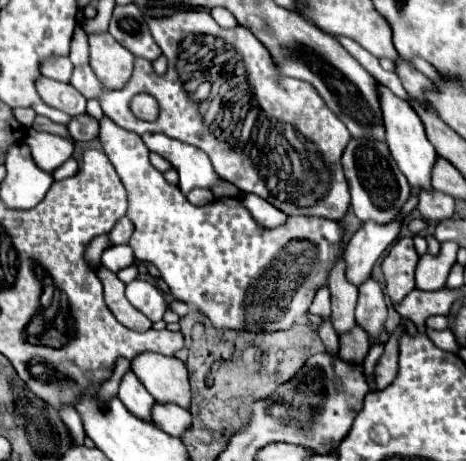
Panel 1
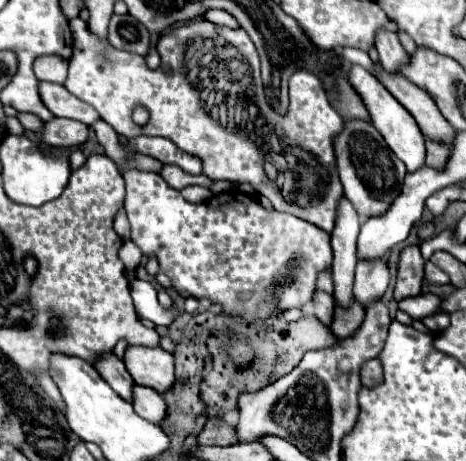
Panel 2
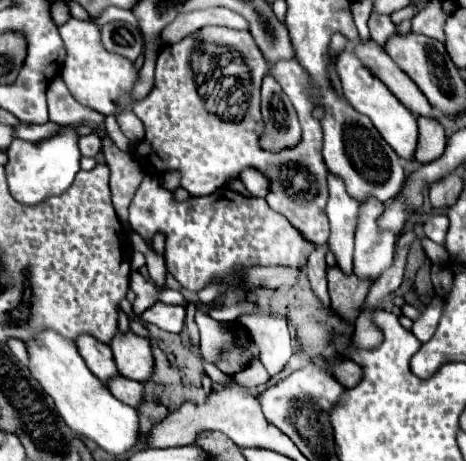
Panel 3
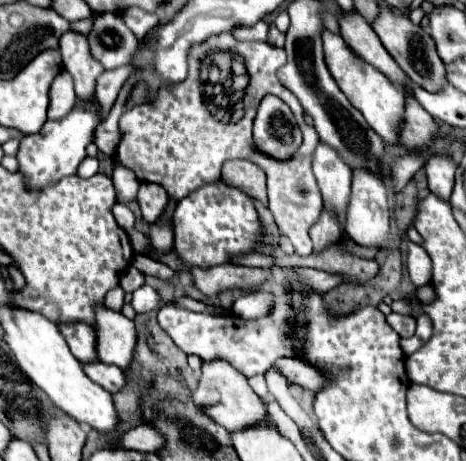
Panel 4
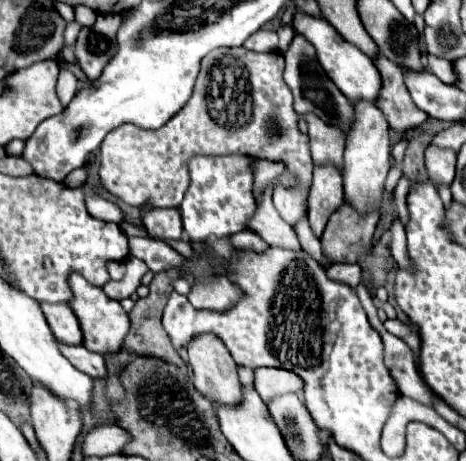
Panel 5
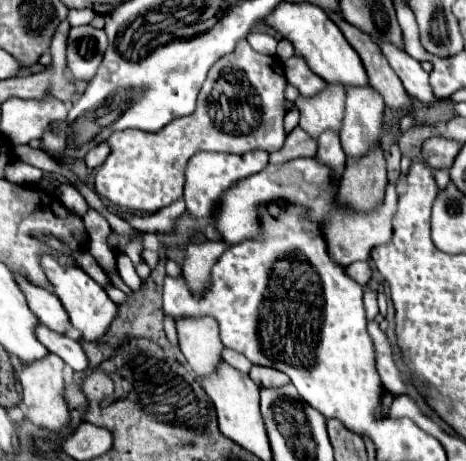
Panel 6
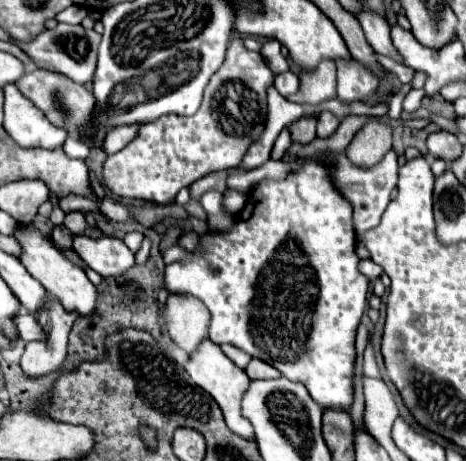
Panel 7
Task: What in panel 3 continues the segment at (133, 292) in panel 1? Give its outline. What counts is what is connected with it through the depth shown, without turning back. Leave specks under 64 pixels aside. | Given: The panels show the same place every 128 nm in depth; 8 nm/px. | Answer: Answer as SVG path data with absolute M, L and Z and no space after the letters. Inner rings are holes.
M156 302L152 304L148 310L142 312L142 320L156 324L162 330L168 332L182 332L182 324L184 324L184 308L182 306L174 306L174 304L164 304L164 302Z

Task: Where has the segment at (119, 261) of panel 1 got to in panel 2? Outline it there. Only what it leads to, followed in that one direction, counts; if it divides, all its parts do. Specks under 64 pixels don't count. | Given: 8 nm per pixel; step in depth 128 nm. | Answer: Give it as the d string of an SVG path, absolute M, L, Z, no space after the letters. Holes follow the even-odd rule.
M130 240L122 244L122 248L118 250L118 256L124 262L126 270L134 270L140 264L140 260L142 260L142 254L140 254L138 246L134 242L130 242Z

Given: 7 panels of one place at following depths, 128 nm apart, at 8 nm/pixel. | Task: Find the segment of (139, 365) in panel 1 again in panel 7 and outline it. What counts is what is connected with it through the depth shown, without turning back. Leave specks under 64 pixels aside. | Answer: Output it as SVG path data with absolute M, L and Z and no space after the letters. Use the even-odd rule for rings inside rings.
M36 216L32 226L28 230L18 228L14 232L14 236L20 240L22 244L22 256L20 262L24 264L24 268L52 294L60 300L60 304L68 310L68 312L78 312L78 316L92 316L92 312L96 312L96 300L98 300L98 290L96 286L90 282L90 278L86 276L84 270L80 270L78 266L74 266L70 260L66 260L54 246L52 242L48 242L46 236L52 234L54 224L44 218L44 216Z

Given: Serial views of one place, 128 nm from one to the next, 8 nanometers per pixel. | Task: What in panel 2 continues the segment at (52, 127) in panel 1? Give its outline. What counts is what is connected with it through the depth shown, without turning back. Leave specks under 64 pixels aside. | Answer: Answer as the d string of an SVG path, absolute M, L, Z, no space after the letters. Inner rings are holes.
M20 114L18 120L22 122L22 126L24 126L26 130L32 130L32 132L44 130L44 122L42 122L38 116L34 116L34 114Z

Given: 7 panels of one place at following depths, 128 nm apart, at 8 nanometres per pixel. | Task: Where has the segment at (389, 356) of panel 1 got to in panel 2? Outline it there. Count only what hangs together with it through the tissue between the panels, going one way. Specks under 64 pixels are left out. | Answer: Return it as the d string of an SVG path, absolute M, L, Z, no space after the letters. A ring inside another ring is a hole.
M378 358L368 360L368 362L362 366L360 376L362 376L364 386L368 386L368 388L374 388L376 384L380 384L380 380L384 380L384 368L382 368L380 360L378 360Z

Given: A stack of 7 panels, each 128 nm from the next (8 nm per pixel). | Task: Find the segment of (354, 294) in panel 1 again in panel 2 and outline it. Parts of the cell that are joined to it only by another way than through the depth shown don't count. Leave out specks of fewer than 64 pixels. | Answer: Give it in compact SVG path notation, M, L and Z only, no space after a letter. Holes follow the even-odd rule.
M342 198L338 206L336 226L332 230L332 282L334 282L334 300L342 308L352 304L352 284L354 284L354 268L356 268L356 238L360 230L360 220L352 204Z

